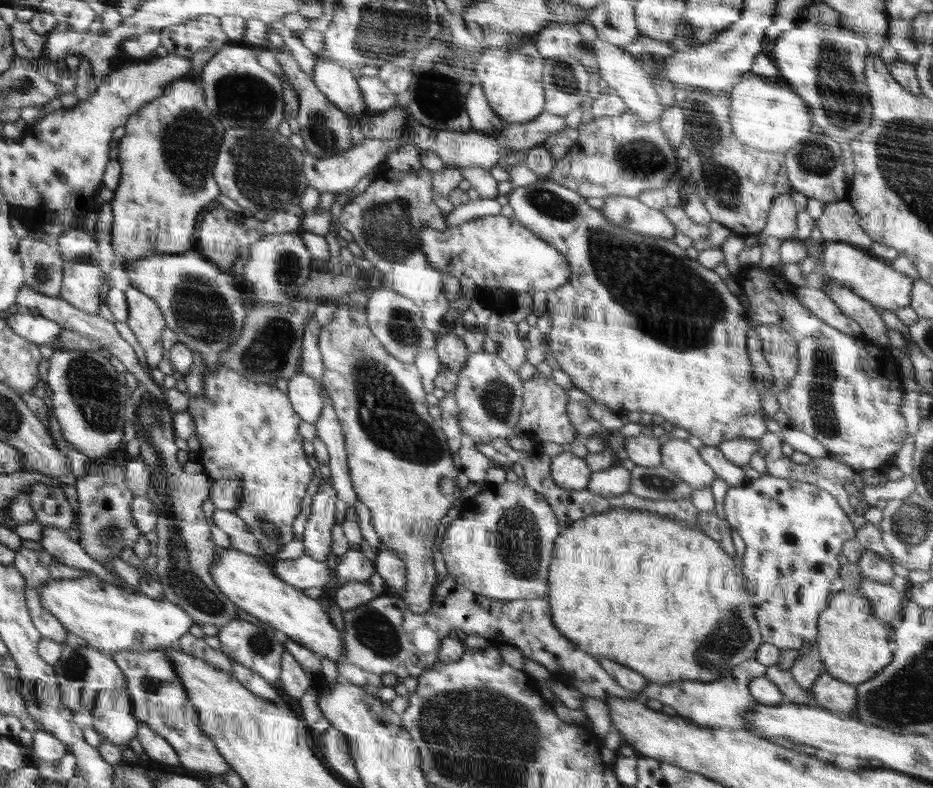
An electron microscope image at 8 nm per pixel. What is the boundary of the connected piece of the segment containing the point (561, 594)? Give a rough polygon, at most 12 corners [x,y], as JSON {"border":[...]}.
{"border":[[657,513],[562,529],[554,627],[652,683],[763,643],[718,541]]}

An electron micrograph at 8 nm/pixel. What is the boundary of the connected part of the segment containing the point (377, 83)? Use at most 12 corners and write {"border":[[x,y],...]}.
{"border":[[360,76],[367,114],[401,104],[377,77]]}

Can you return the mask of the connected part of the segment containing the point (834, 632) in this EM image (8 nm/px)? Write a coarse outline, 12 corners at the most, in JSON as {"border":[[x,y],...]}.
{"border":[[860,590],[818,617],[823,668],[862,684],[893,659],[891,626]]}

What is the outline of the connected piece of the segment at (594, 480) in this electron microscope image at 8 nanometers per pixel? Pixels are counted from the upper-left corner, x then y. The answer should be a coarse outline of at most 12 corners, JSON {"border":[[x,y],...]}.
{"border":[[619,463],[594,472],[586,490],[604,498],[628,493],[630,471]]}

